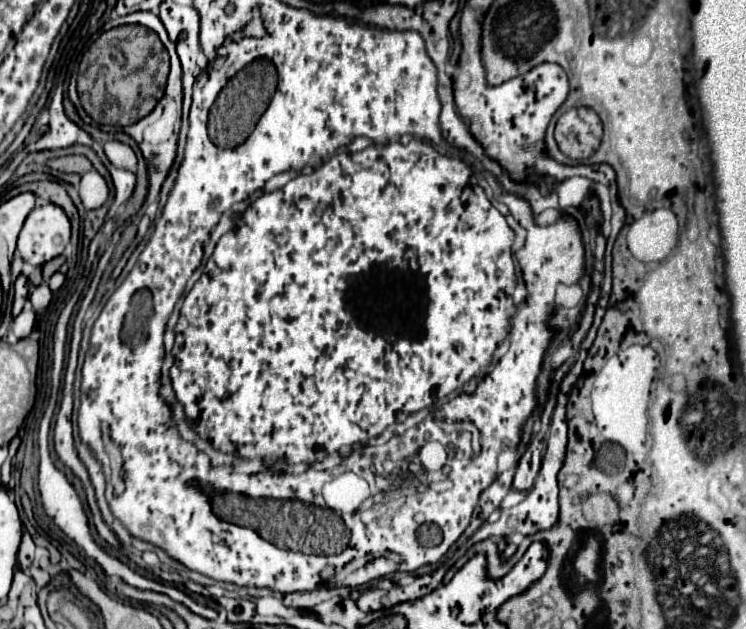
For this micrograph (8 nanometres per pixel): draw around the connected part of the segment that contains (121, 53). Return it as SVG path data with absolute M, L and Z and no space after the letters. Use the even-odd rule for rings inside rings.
M117 26L99 36L79 66L77 90L85 112L99 124L127 126L147 116L161 100L169 74L169 56L161 40L143 26Z

